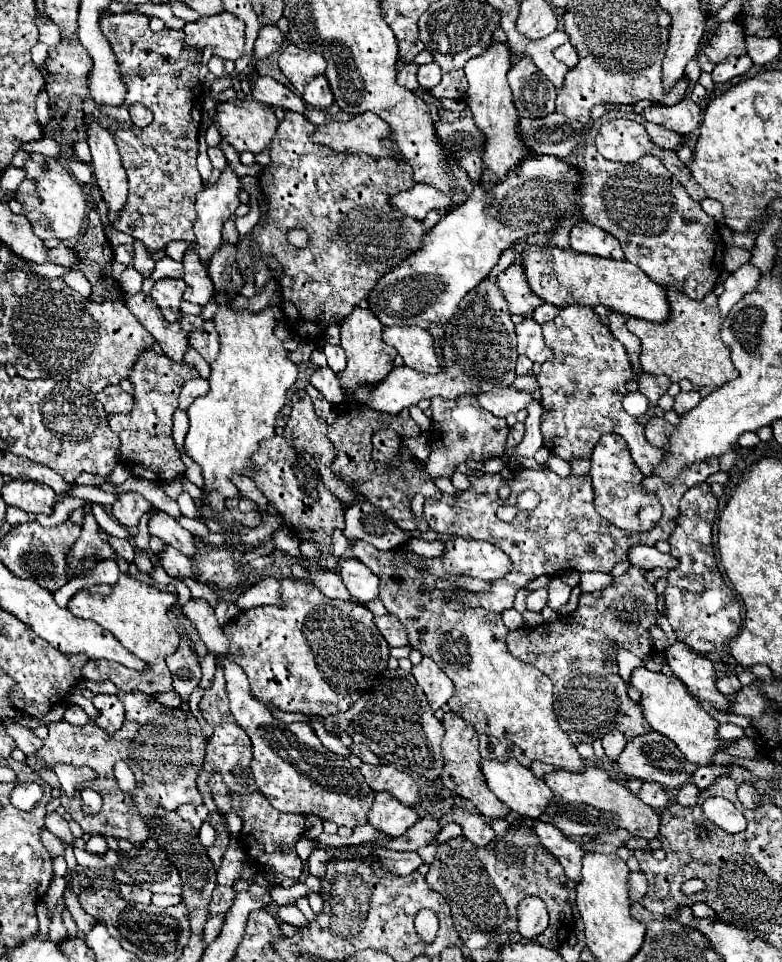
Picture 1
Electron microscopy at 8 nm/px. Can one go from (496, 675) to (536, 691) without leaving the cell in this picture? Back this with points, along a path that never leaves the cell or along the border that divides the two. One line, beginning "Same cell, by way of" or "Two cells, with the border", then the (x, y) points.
Same cell, by way of (515, 690)

